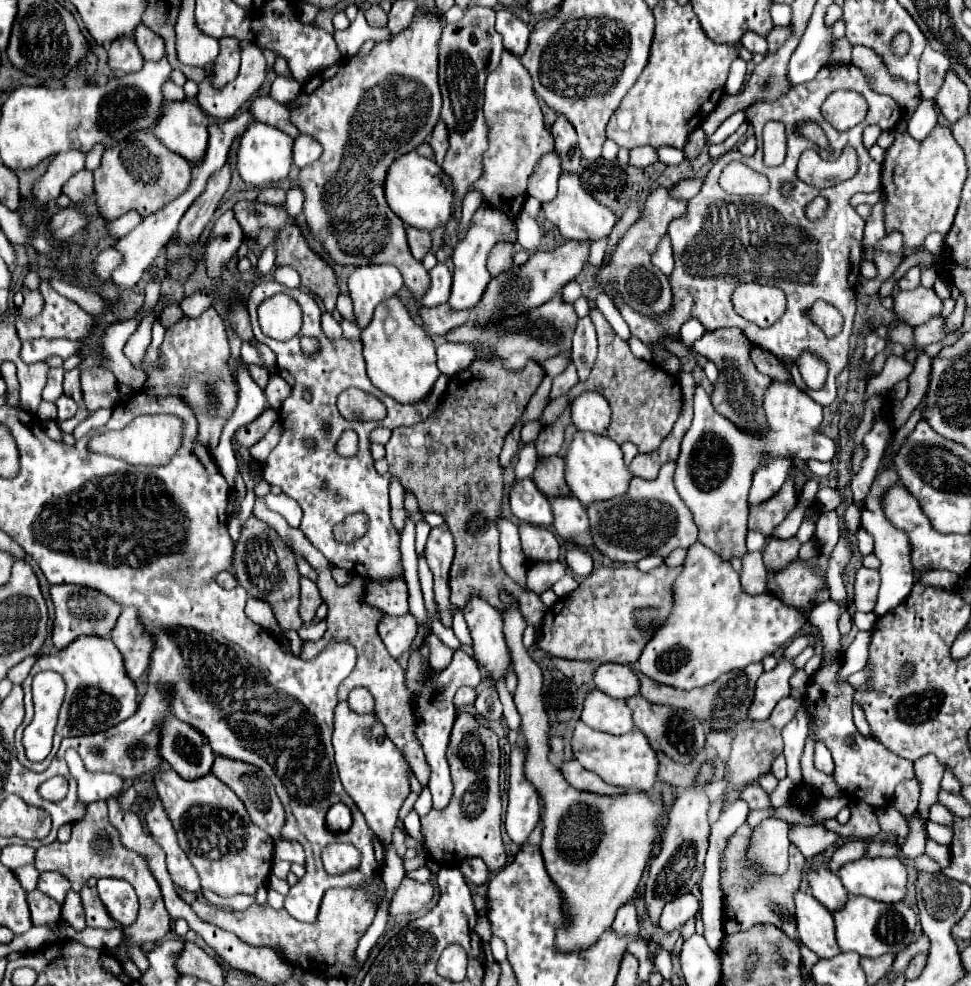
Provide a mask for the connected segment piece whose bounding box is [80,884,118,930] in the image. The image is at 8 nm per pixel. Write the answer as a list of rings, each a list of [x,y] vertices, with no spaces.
[[[88,884],[82,888],[80,892],[82,902],[84,902],[84,910],[86,910],[86,924],[90,928],[104,928],[104,930],[112,930],[118,928],[116,920],[112,920],[108,916],[108,912],[104,912],[104,904],[96,892],[96,888],[90,888]]]

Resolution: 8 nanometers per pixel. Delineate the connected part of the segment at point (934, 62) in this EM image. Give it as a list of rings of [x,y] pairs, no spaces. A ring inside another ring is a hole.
[[[926,46],[920,58],[920,80],[918,80],[922,98],[926,100],[936,98],[936,92],[940,90],[940,84],[944,84],[944,76],[948,74],[950,68],[952,64],[948,62],[948,58],[944,58],[940,52]]]

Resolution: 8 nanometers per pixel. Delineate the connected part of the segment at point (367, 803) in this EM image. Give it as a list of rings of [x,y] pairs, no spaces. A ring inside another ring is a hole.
[[[340,702],[336,706],[334,716],[334,736],[332,736],[336,766],[340,772],[340,780],[348,796],[356,802],[360,812],[366,816],[368,826],[374,834],[390,846],[392,830],[398,820],[398,810],[406,796],[410,794],[408,784],[408,762],[396,744],[386,736],[382,722],[374,714],[356,714],[348,702]]]

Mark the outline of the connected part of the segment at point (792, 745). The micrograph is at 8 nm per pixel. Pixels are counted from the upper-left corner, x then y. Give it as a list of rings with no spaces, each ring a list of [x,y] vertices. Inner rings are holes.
[[[800,708],[798,716],[792,720],[792,724],[784,726],[784,756],[788,762],[788,778],[794,784],[800,784],[800,780],[802,780],[800,758],[804,752],[806,736],[808,736],[808,716],[806,716],[804,708]]]

